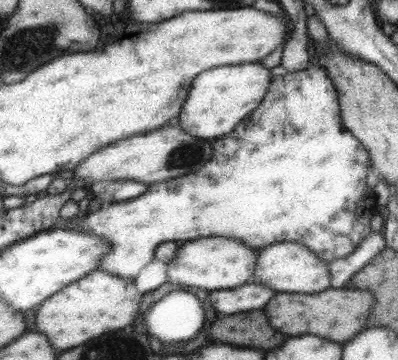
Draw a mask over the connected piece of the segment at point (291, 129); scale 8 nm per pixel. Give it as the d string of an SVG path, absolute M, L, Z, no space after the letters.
M320 64L306 67L304 70L294 71L284 76L272 78L266 96L262 98L262 102L258 104L258 108L250 112L246 118L242 118L234 127L230 134L221 137L218 144L212 148L212 158L206 164L203 164L196 172L171 178L160 184L152 184L148 188L146 194L122 202L113 202L108 206L102 206L96 212L87 212L86 220L82 220L78 224L78 231L94 234L98 238L104 238L110 244L110 251L101 259L98 268L104 272L110 272L114 276L126 278L126 280L134 280L136 274L148 265L152 260L155 260L156 248L160 246L160 242L176 242L176 240L198 240L198 238L208 238L208 236L224 236L224 238L236 238L240 242L244 242L246 246L258 250L265 246L277 242L296 242L304 246L308 246L312 252L318 254L318 258L328 264L334 260L344 259L350 253L356 250L360 241L372 232L367 224L367 218L370 215L369 210L366 210L366 198L368 196L368 185L366 184L366 176L373 169L370 154L364 144L360 142L342 122L341 110L339 105L339 94L334 86L334 83L326 75L326 69Z

